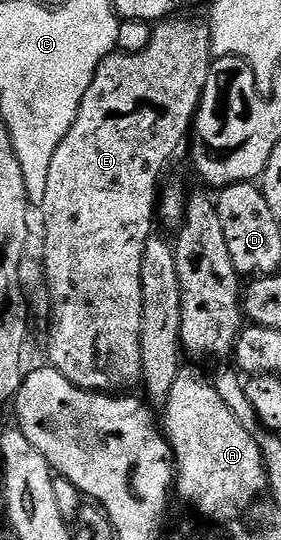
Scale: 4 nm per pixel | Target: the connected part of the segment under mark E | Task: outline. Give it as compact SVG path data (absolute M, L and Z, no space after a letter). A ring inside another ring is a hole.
M168 17L156 24L153 27L153 34L149 45L145 45L145 49L141 49L141 53L133 53L125 55L122 53L112 53L106 59L101 61L101 65L97 69L97 73L93 77L93 81L89 85L89 89L85 89L85 97L79 106L77 117L71 120L71 128L69 133L65 133L65 137L61 141L61 145L57 145L57 153L53 153L53 161L49 165L49 181L45 184L45 201L41 204L43 211L43 227L47 232L43 235L43 275L47 278L47 295L51 298L51 327L52 331L47 335L47 355L50 366L56 367L65 378L74 387L80 387L86 391L98 391L100 393L127 393L130 387L138 388L140 386L143 370L141 369L141 253L145 253L145 245L153 238L151 231L151 222L156 222L157 219L157 196L160 194L161 186L159 187L159 174L163 171L163 166L170 161L175 155L175 150L179 146L184 146L185 140L188 138L191 130L191 124L195 122L195 112L199 110L199 102L203 96L205 89L205 81L211 72L213 56L211 53L211 28L206 22L203 23L199 19L179 19L183 17Z

